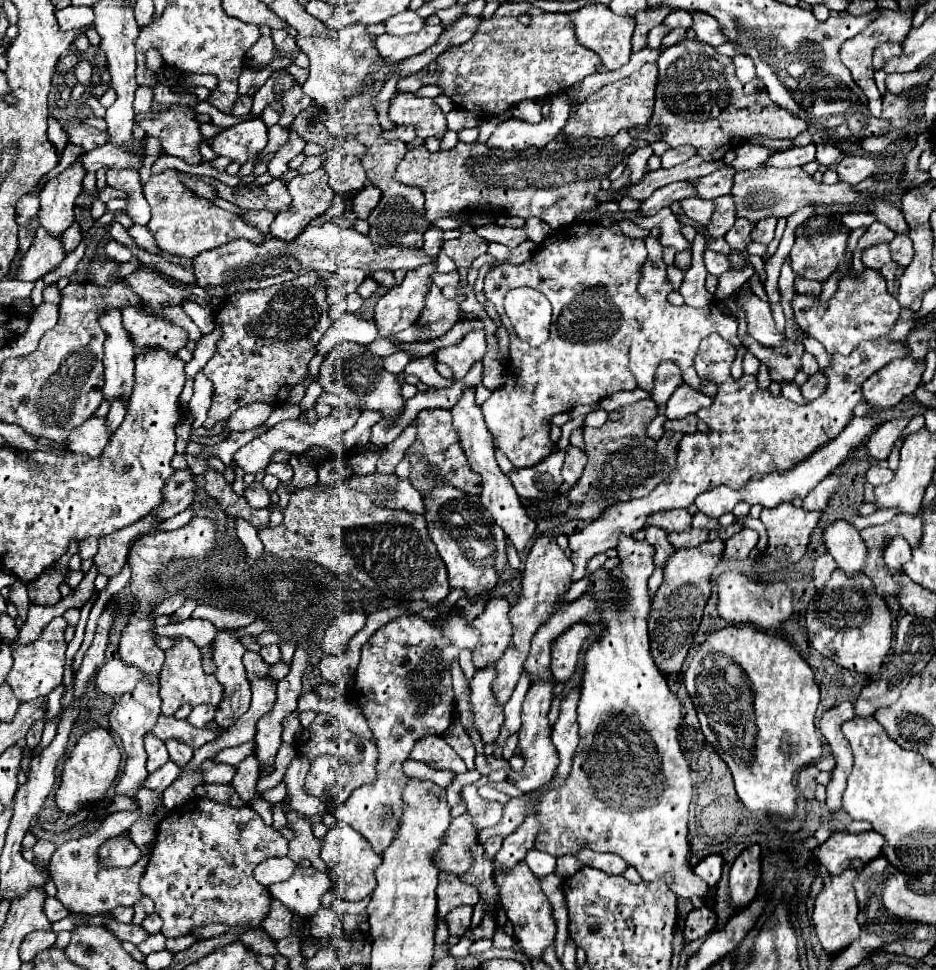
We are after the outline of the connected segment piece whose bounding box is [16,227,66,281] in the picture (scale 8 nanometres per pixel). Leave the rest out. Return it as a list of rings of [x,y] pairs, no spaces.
[[[38,229],[36,237],[30,245],[30,249],[24,253],[18,265],[16,279],[22,281],[36,281],[38,277],[44,277],[48,271],[52,271],[60,261],[66,257],[64,245],[60,237],[50,237],[48,229]]]

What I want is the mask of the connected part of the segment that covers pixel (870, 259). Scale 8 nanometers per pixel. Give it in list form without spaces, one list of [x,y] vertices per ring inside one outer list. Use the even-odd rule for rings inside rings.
[[[878,243],[878,245],[872,245],[868,249],[862,251],[862,263],[868,267],[868,269],[882,269],[884,265],[888,265],[892,259],[892,253],[888,249],[888,243]]]

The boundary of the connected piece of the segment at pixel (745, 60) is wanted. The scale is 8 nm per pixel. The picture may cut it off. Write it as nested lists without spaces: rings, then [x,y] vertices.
[[[736,55],[734,63],[736,63],[736,69],[738,69],[738,79],[740,81],[750,81],[756,75],[756,67],[754,67],[754,61],[750,57]]]

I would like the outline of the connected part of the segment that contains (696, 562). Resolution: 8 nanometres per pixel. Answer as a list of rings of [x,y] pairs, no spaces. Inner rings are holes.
[[[722,539],[706,541],[690,549],[678,549],[668,557],[664,567],[664,583],[660,585],[660,589],[652,599],[652,609],[648,617],[652,657],[658,663],[658,669],[662,673],[680,671],[682,661],[692,645],[692,637],[700,625],[702,609],[708,601],[708,599],[700,599],[700,595],[688,595],[688,593],[710,593],[710,575],[722,557],[724,557]]]

